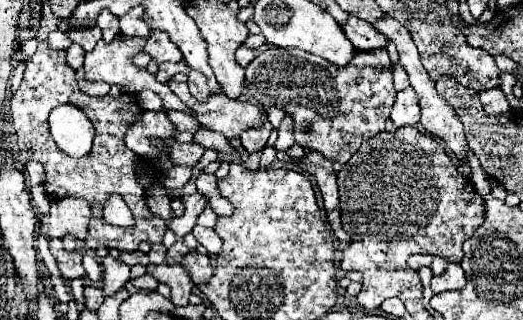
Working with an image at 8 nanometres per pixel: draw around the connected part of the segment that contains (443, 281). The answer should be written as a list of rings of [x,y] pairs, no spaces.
[[[449,263],[441,275],[433,277],[431,289],[433,289],[433,293],[443,293],[449,289],[461,289],[465,283],[467,283],[467,279],[465,279],[463,267],[457,263]]]

